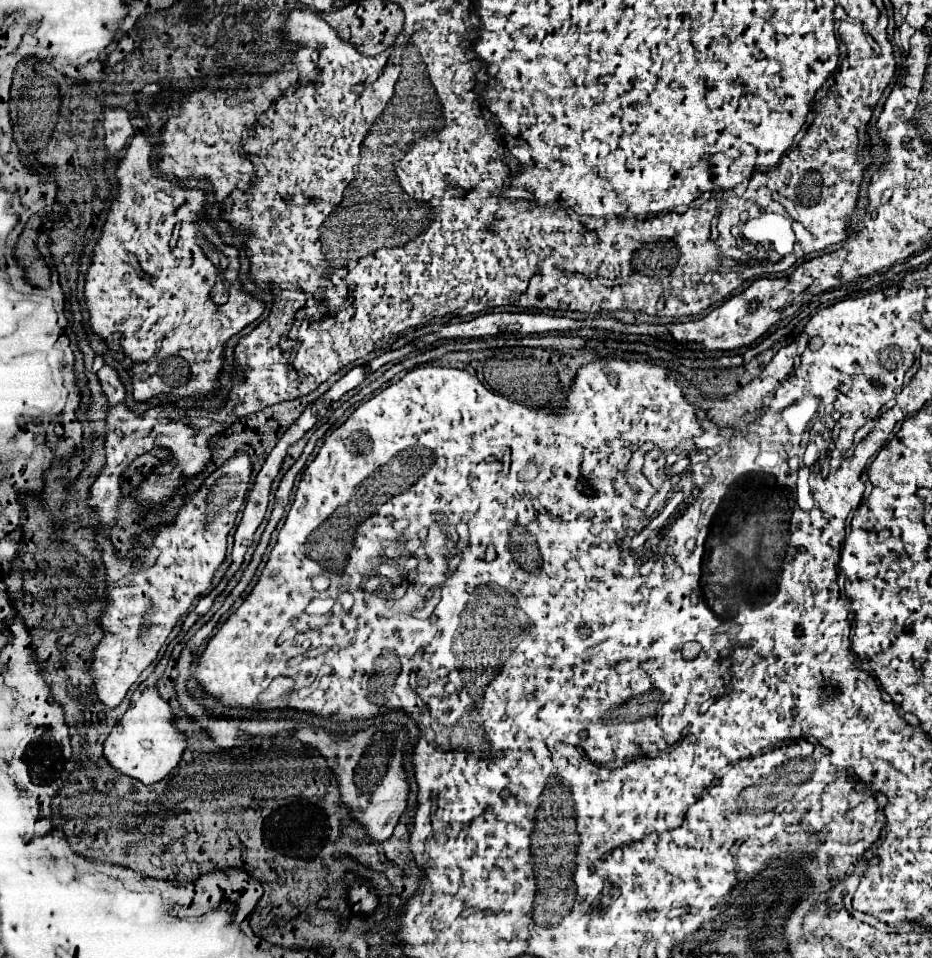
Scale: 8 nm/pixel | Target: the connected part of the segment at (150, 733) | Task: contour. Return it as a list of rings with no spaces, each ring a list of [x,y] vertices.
[[[165,655],[163,661],[131,695],[129,709],[125,711],[121,721],[111,729],[111,733],[105,741],[105,749],[103,749],[107,763],[115,771],[119,771],[127,777],[133,777],[133,779],[141,781],[143,785],[153,785],[153,783],[161,781],[163,777],[167,777],[177,767],[177,763],[183,755],[183,749],[187,747],[185,735],[175,729],[177,721],[171,719],[169,703],[163,701],[155,689],[155,681],[164,674],[167,661],[169,661],[169,657]]]

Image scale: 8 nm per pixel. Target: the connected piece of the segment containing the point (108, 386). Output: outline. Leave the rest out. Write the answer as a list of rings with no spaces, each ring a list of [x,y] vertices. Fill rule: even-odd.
[[[109,365],[101,367],[101,371],[97,373],[97,377],[99,377],[101,389],[103,389],[105,395],[115,395],[117,385],[123,385],[123,383],[119,381],[119,377],[117,377],[117,371],[115,371],[113,367],[109,367]]]

